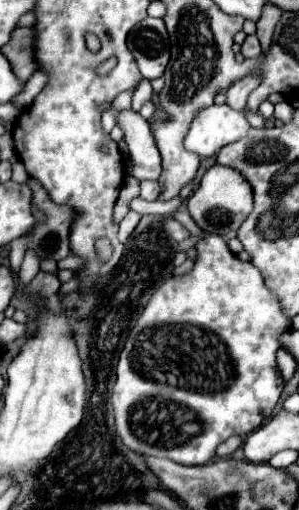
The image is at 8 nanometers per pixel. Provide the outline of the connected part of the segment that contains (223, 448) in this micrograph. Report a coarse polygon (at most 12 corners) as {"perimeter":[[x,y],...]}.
{"perimeter":[[232,436],[218,446],[218,456],[228,456],[242,444],[244,436]]}

